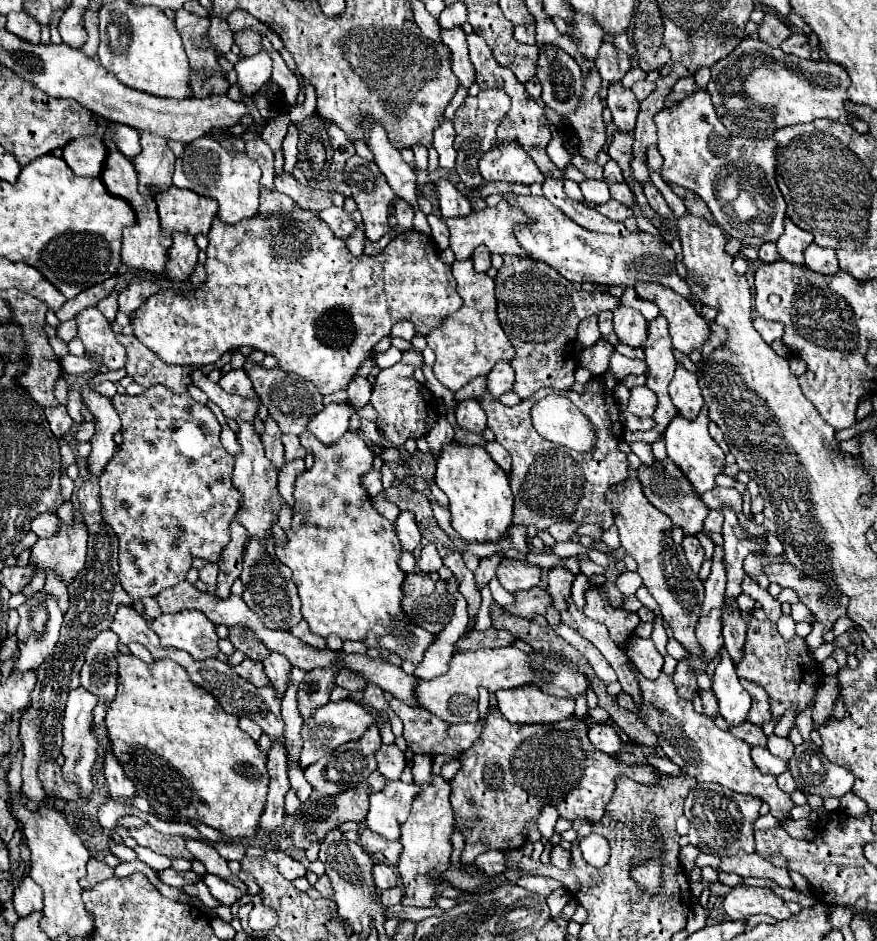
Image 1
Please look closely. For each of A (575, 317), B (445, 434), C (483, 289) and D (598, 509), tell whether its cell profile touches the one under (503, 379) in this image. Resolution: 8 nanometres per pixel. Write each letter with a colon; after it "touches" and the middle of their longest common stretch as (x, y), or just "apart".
A: touches (514, 375)
B: apart
C: touches (495, 365)
D: touches (493, 395)

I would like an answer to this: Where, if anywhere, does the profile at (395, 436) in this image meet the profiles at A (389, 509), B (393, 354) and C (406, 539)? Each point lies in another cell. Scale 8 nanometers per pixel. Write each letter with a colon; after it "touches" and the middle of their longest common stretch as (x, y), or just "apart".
A: apart
B: touches (394, 365)
C: apart

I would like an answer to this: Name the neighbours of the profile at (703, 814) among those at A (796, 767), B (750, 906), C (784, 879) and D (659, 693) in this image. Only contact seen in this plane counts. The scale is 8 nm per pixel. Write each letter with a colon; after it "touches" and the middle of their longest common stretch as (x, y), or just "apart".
A: apart
B: apart
C: touches (737, 853)
D: touches (710, 781)

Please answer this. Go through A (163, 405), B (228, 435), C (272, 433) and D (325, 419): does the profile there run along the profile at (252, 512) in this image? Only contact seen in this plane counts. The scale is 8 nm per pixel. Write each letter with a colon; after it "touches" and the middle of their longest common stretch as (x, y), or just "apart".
A: touches (236, 486)
B: touches (237, 444)
C: touches (267, 456)
D: apart

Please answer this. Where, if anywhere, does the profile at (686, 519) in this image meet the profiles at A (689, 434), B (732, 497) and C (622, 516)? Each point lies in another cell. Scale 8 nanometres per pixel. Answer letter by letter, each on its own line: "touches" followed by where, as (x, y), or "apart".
A: touches (684, 474)
B: touches (704, 502)
C: touches (652, 504)

